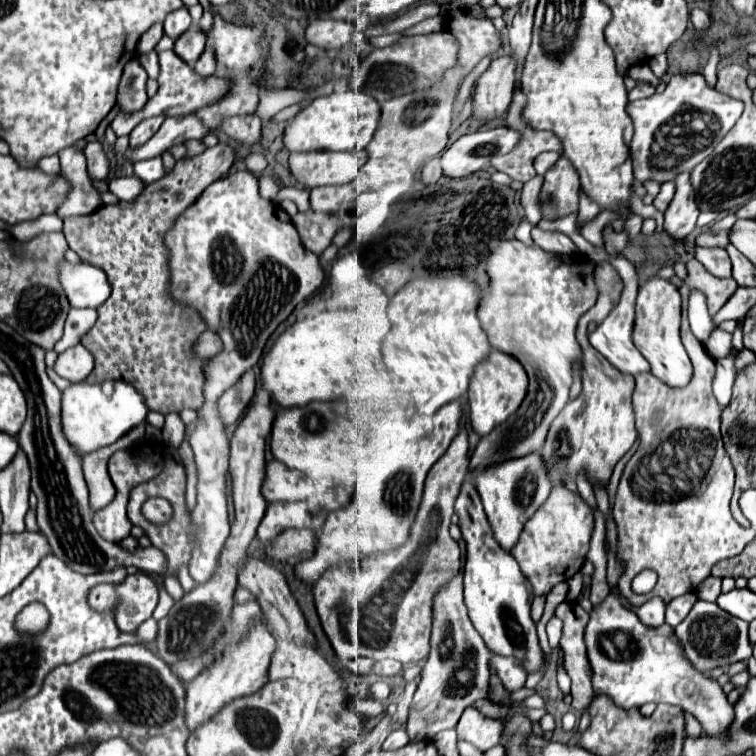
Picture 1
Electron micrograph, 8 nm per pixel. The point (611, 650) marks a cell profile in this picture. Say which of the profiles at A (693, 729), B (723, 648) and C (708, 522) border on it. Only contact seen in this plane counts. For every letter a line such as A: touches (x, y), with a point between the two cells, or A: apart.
A: touches (697, 720)
B: touches (686, 656)
C: touches (616, 548)

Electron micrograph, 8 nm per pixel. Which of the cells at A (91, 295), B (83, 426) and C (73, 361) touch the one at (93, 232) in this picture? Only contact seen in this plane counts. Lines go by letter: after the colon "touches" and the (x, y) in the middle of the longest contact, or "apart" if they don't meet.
A: touches (106, 279)
B: touches (123, 381)
C: touches (92, 357)

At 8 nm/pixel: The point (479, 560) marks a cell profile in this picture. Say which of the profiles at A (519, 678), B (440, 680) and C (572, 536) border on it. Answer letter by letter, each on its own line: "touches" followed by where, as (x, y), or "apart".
A: touches (517, 660)
B: touches (470, 618)
C: touches (522, 572)

